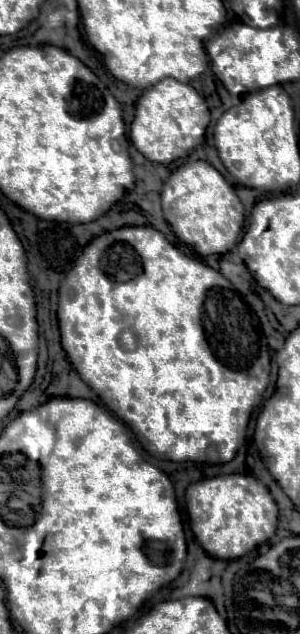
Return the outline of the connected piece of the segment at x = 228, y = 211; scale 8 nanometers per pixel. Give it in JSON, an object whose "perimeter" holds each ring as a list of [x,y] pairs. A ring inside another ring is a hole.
{"perimeter":[[[207,160],[179,166],[161,190],[161,206],[165,220],[171,224],[177,238],[201,256],[227,254],[237,242],[245,220],[245,210],[235,190]]]}

